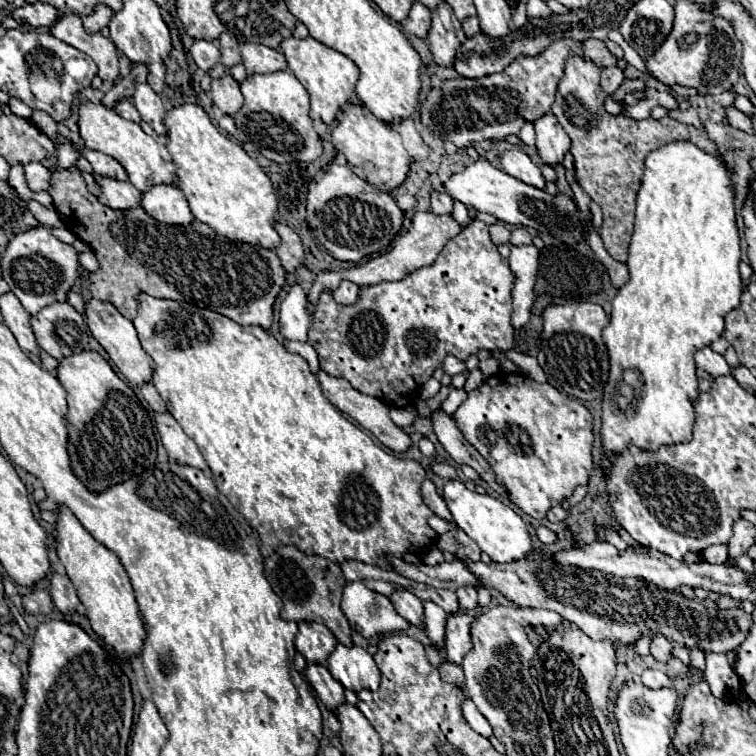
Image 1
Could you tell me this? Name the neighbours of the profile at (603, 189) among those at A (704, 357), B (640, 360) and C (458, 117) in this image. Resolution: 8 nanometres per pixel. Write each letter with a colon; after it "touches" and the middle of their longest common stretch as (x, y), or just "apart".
A: apart
B: touches (642, 176)
C: touches (561, 75)

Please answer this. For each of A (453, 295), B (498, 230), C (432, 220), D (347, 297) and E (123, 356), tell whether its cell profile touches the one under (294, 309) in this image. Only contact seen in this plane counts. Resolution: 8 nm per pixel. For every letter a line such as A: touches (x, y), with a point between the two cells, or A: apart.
A: touches (310, 324)
B: apart
C: touches (308, 301)
D: apart
E: apart

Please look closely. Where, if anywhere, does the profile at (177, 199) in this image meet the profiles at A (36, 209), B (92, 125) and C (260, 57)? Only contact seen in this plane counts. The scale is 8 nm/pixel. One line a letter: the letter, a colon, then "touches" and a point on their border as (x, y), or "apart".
A: apart
B: touches (158, 183)
C: apart

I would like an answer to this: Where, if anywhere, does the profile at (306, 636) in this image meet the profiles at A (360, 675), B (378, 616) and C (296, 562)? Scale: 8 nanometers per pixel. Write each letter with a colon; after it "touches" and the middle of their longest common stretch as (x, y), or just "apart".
A: touches (331, 653)
B: apart
C: touches (323, 624)

